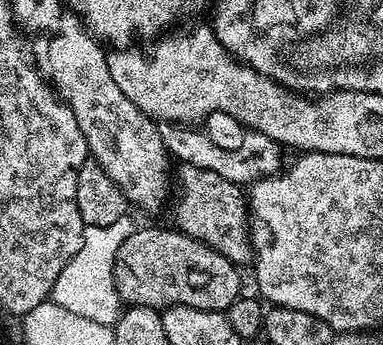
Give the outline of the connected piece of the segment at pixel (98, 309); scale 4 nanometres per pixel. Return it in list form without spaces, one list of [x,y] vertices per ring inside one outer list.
[[[130,214],[109,226],[86,227],[80,250],[76,250],[68,266],[60,270],[60,278],[56,278],[52,293],[54,303],[64,306],[66,310],[72,310],[74,314],[80,314],[82,318],[92,318],[92,322],[113,325],[124,308],[114,281],[116,250],[124,246],[124,238],[128,238],[135,227],[136,221]]]

